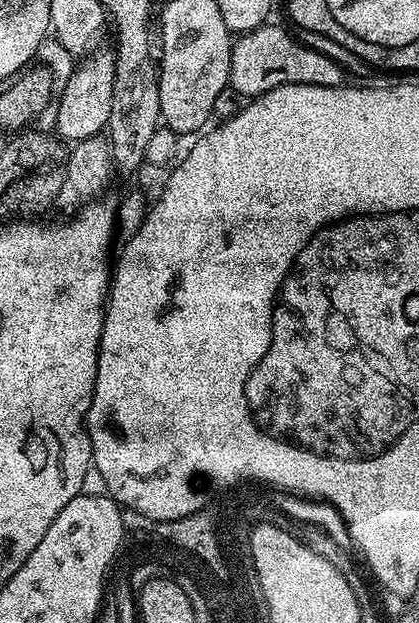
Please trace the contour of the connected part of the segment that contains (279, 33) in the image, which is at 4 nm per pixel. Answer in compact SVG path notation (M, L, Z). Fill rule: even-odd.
M266 24L249 30L240 35L233 43L231 52L231 72L229 73L229 85L235 88L235 92L241 94L242 99L252 100L271 92L271 88L279 88L283 84L311 84L312 86L339 86L346 81L341 66L333 58L328 58L321 50L313 46L304 46L296 42L281 26Z

